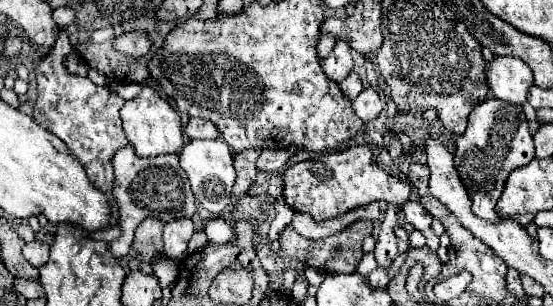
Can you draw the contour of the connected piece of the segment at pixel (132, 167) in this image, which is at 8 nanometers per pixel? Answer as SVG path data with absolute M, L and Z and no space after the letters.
M123 146L113 154L111 164L115 170L113 196L115 196L117 208L119 208L121 238L111 242L109 252L115 254L117 258L127 254L127 250L129 250L127 246L133 242L135 228L141 224L141 220L159 218L161 222L169 222L169 220L177 220L177 218L191 218L195 214L195 198L191 194L187 174L183 174L183 168L179 166L177 154L141 158L131 150L131 146Z

